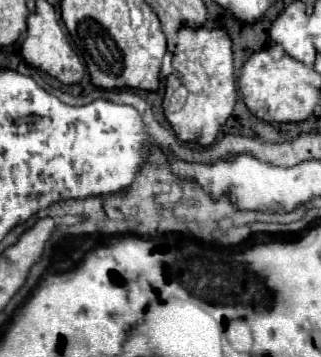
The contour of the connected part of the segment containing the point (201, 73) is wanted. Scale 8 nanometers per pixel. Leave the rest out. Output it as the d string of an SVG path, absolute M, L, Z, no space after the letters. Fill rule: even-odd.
M181 26L177 44L175 44L175 54L173 54L173 66L183 74L183 78L179 80L171 76L167 82L165 118L175 130L179 140L183 142L197 140L199 144L209 146L217 138L217 132L221 130L221 126L231 116L237 101L235 70L233 70L233 42L227 30L221 26L217 28ZM181 84L185 84L185 88L189 90L187 102L179 112L169 112L167 98Z

